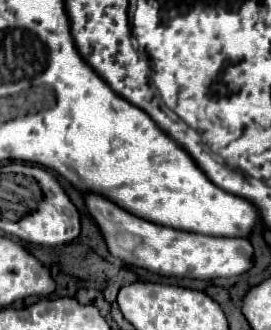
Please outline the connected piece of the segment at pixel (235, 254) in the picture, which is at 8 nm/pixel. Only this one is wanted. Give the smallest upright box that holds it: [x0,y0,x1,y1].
[85,194,253,280]

